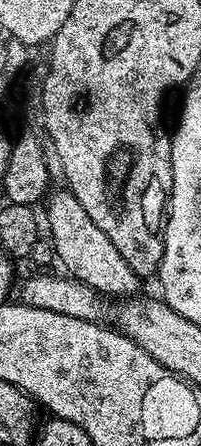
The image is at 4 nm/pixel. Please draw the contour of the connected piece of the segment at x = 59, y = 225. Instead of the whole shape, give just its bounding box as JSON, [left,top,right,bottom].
[45,191,141,299]

